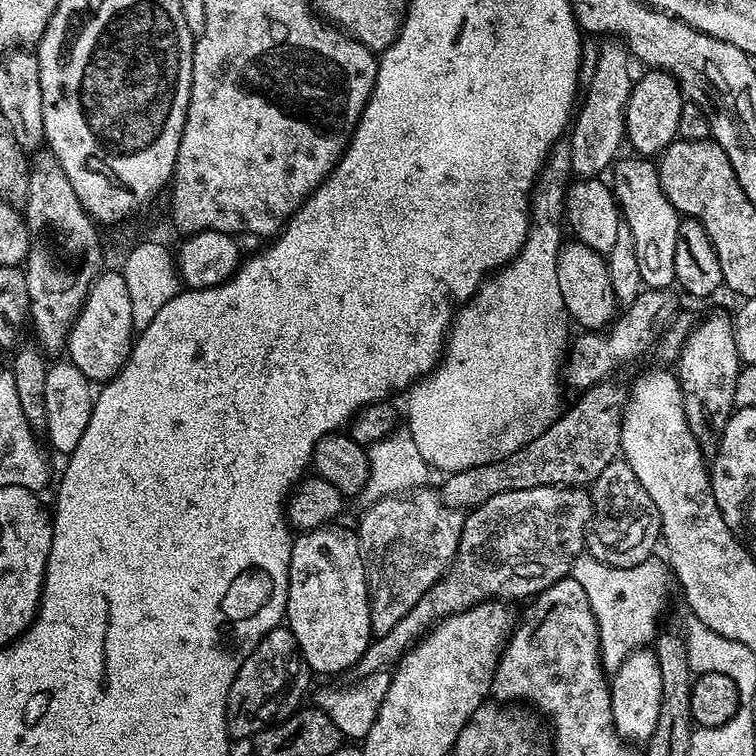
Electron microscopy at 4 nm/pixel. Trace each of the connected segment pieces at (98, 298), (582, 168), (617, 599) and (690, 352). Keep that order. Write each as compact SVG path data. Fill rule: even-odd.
M101 271L92 284L82 310L72 324L66 345L67 359L78 366L78 370L82 370L90 382L107 382L116 377L124 369L134 343L130 290L126 290L126 282L119 271L108 271Z
M608 38L604 45L600 44L597 54L596 69L587 81L588 93L583 93L582 103L575 113L570 125L570 156L572 158L572 172L579 179L590 180L607 173L612 168L614 161L621 155L620 147L625 147L626 133L624 131L624 111L628 105L628 99L632 93L634 75L632 68L628 65L630 53L627 44L616 38Z
M587 554L574 558L570 576L586 590L586 598L590 598L600 639L600 666L605 673L615 674L635 648L645 647L657 631L656 619L668 600L670 568L663 559L656 559L629 568L611 568Z
M712 312L701 324L699 321L684 340L680 359L674 368L684 395L686 422L705 454L715 453L726 422L737 407L736 383L742 361L734 342L733 323L733 317L724 312Z

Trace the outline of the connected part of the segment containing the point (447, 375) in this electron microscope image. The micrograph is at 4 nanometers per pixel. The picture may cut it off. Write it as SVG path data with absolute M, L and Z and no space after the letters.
M544 232L542 234L542 238L535 237L532 240L532 244L524 244L522 247L520 247L519 256L515 256L511 264L499 269L499 271L497 271L495 274L489 275L487 279L485 279L484 283L480 285L480 291L477 292L476 295L473 296L467 304L463 305L463 307L461 307L459 311L457 311L456 315L452 317L452 327L449 328L446 333L446 339L442 349L442 355L439 364L437 364L436 367L433 368L427 376L417 380L411 388L407 389L406 397L408 396L408 423L406 423L406 429L408 433L413 436L414 443L418 446L419 453L422 454L422 458L424 458L426 463L428 463L430 469L437 470L437 468L441 468L441 473L451 474L454 472L461 472L462 470L466 470L470 466L478 466L479 464L490 462L491 460L499 460L501 456L506 456L510 452L517 452L519 448L522 448L524 447L524 445L529 444L532 441L533 436L536 436L538 433L544 431L544 429L547 428L548 425L556 419L558 413L561 411L562 403L560 404L560 384L562 388L562 380L561 377L559 380L556 375L558 375L559 372L561 375L562 365L565 363L566 353L570 347L570 335L568 336L568 328L570 329L570 324L566 319L564 303L562 302L562 290L558 286L558 278L553 278L550 274L550 269L556 265L555 252L556 246L554 244L552 233Z

